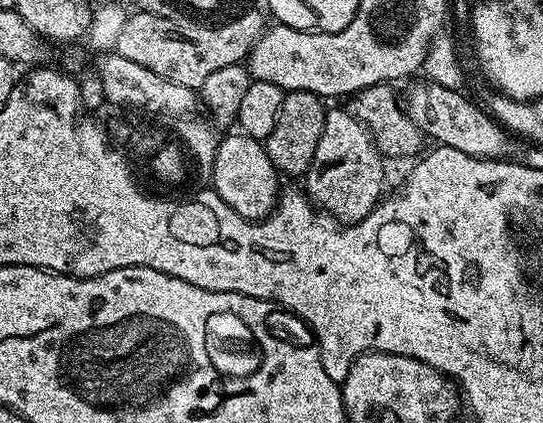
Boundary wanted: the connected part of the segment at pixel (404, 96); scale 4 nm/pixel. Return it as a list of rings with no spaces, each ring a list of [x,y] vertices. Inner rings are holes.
[[[429,80],[421,81],[411,81],[411,86],[401,91],[400,101],[406,115],[427,139],[435,138],[433,141],[437,145],[456,148],[473,158],[502,158],[505,155],[507,131],[483,107],[482,111],[472,99],[465,98],[462,90],[444,88],[444,84]]]

